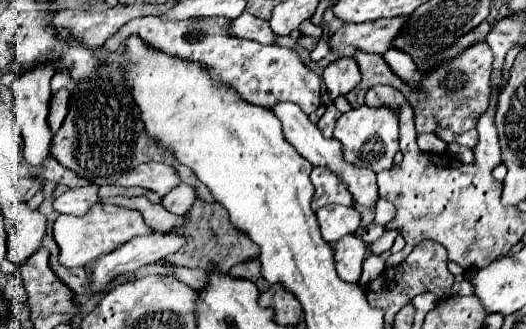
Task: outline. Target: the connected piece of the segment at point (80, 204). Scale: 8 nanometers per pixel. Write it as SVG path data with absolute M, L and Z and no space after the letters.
M83 186L83 188L73 188L61 194L59 198L53 200L53 208L59 214L73 214L73 216L83 216L93 204L99 202L95 186Z

